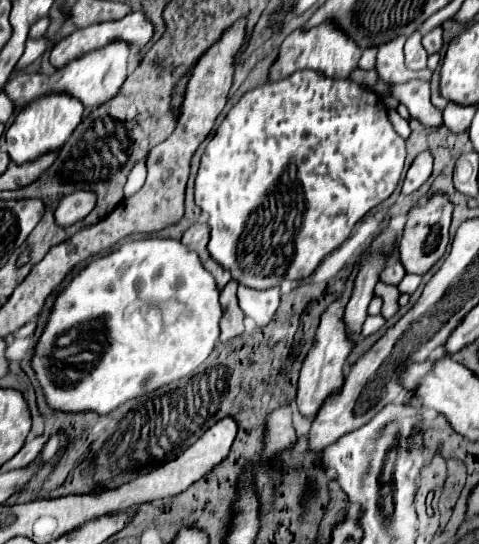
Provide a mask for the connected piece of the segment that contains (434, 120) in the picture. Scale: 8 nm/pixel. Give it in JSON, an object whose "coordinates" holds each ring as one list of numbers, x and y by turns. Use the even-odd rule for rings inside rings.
{"coordinates":[[413,81,391,87,391,95,407,105,413,119,417,119,425,129,443,127,443,111,431,103,429,81]]}

